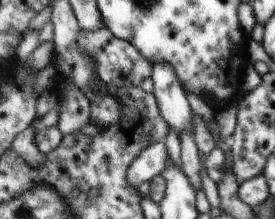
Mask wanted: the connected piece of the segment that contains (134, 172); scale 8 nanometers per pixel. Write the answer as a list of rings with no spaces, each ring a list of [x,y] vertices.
[[[164,141],[151,144],[130,164],[126,173],[128,184],[138,188],[140,184],[150,182],[152,178],[164,172],[168,159],[169,154]]]

